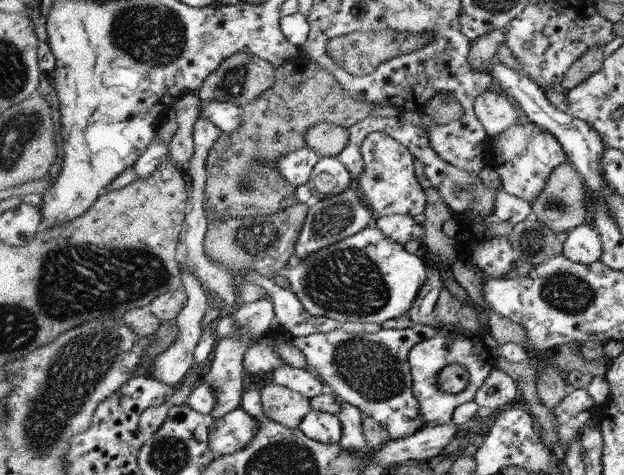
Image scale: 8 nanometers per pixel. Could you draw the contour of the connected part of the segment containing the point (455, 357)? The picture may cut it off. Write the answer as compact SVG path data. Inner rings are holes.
M452 325L437 329L434 337L414 345L407 356L411 371L411 389L415 401L418 401L420 417L422 417L422 421L426 426L449 424L452 421L452 413L456 411L456 407L474 399L476 391L484 384L494 365L496 365L494 357L486 349L481 333L460 330L457 327L452 327ZM452 363L462 365L470 375L466 389L456 394L444 393L436 383L438 373L446 365L452 365Z

